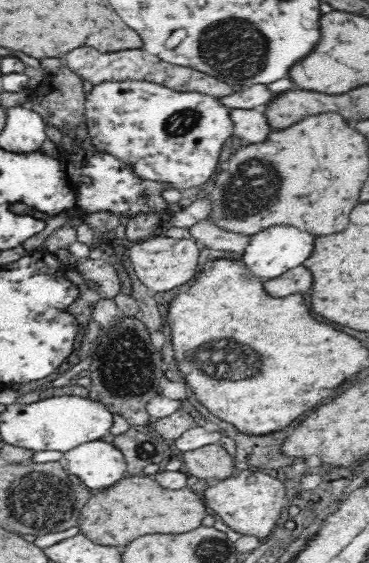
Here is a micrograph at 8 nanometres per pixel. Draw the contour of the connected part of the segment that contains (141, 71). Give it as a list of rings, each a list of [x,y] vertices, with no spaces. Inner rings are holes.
[[[76,48],[66,54],[66,66],[78,75],[84,84],[97,85],[106,81],[152,81],[154,84],[164,85],[176,92],[196,92],[221,99],[232,94],[232,86],[220,82],[216,77],[199,70],[176,66],[160,60],[145,50],[126,50],[126,52],[110,52],[100,54],[94,48]]]

